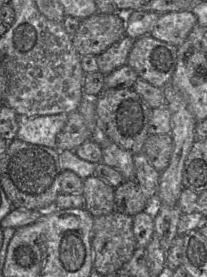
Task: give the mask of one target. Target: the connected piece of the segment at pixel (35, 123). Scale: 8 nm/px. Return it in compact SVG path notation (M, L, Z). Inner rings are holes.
M17 114L18 126L16 138L56 149L57 134L66 124L68 114L41 115L28 117Z

